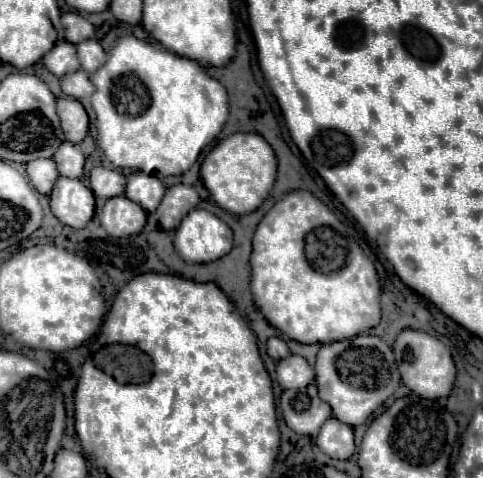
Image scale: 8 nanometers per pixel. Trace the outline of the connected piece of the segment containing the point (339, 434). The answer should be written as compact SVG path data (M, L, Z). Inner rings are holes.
M330 417L318 437L318 447L332 459L348 459L354 453L354 431L350 425L340 423L336 417Z

